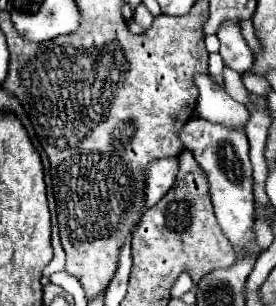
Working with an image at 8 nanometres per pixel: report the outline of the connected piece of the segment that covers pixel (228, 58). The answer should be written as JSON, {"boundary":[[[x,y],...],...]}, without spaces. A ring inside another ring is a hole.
{"boundary":[[[224,24],[216,36],[222,44],[220,54],[224,58],[224,64],[240,74],[246,72],[252,66],[254,54],[242,36],[242,28],[238,24]]]}

